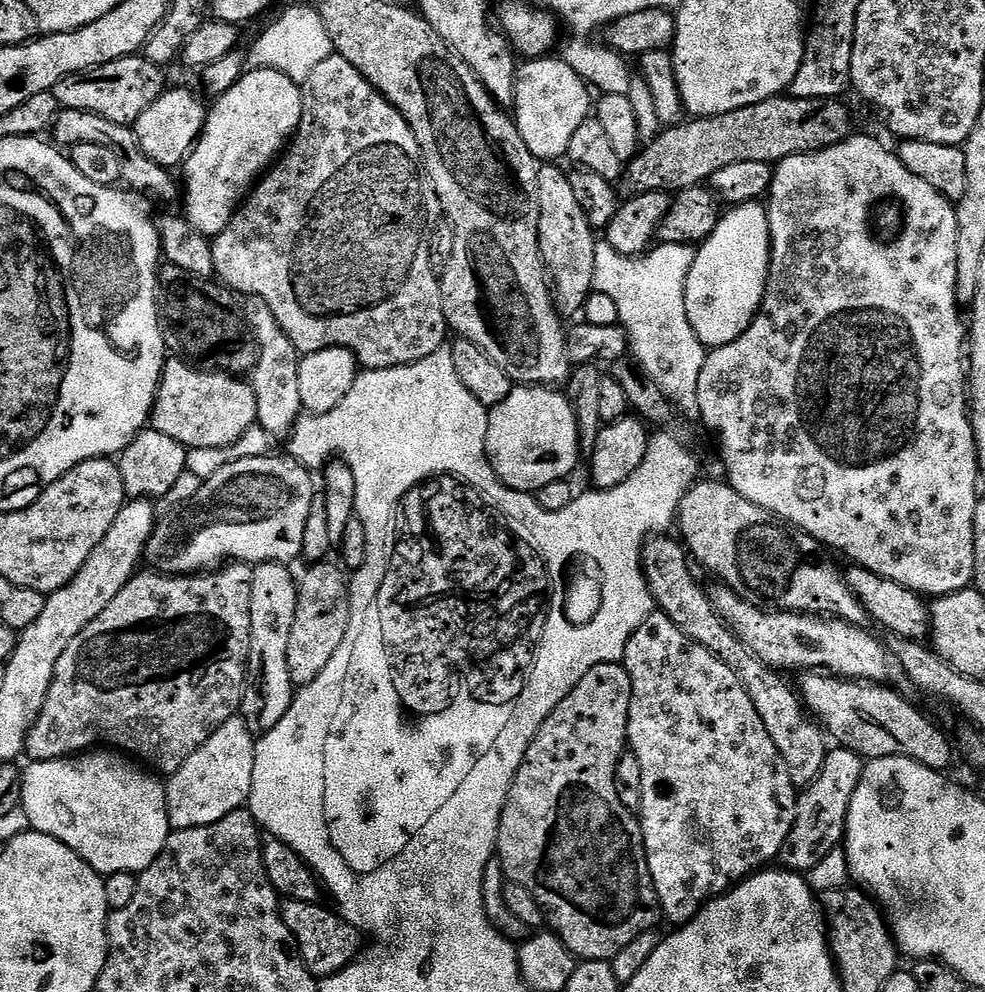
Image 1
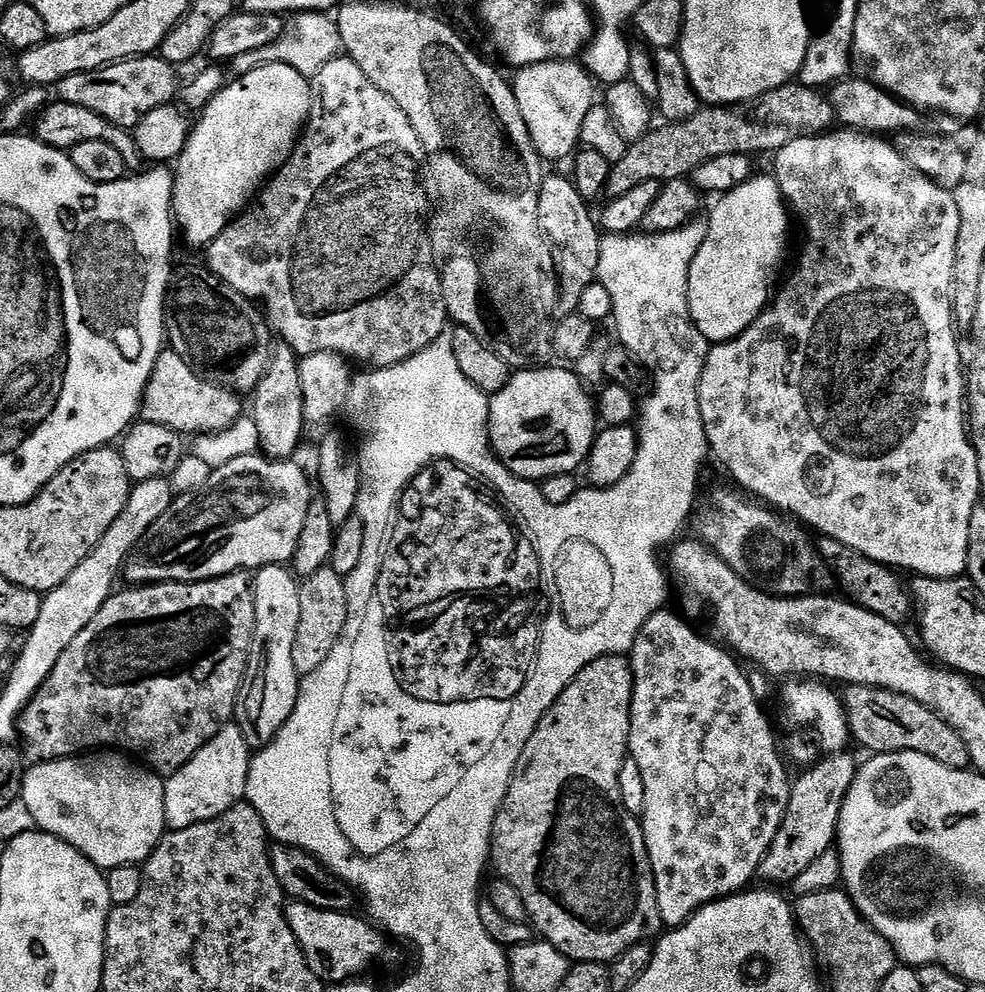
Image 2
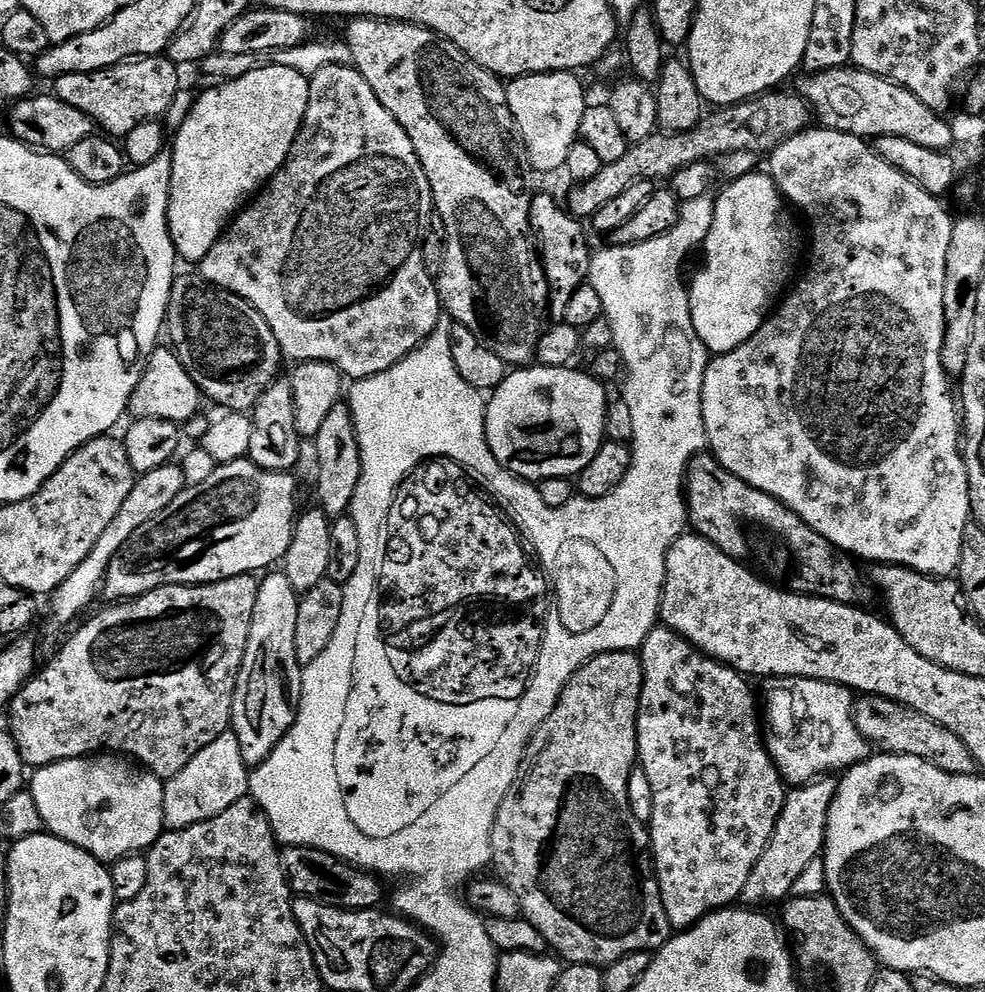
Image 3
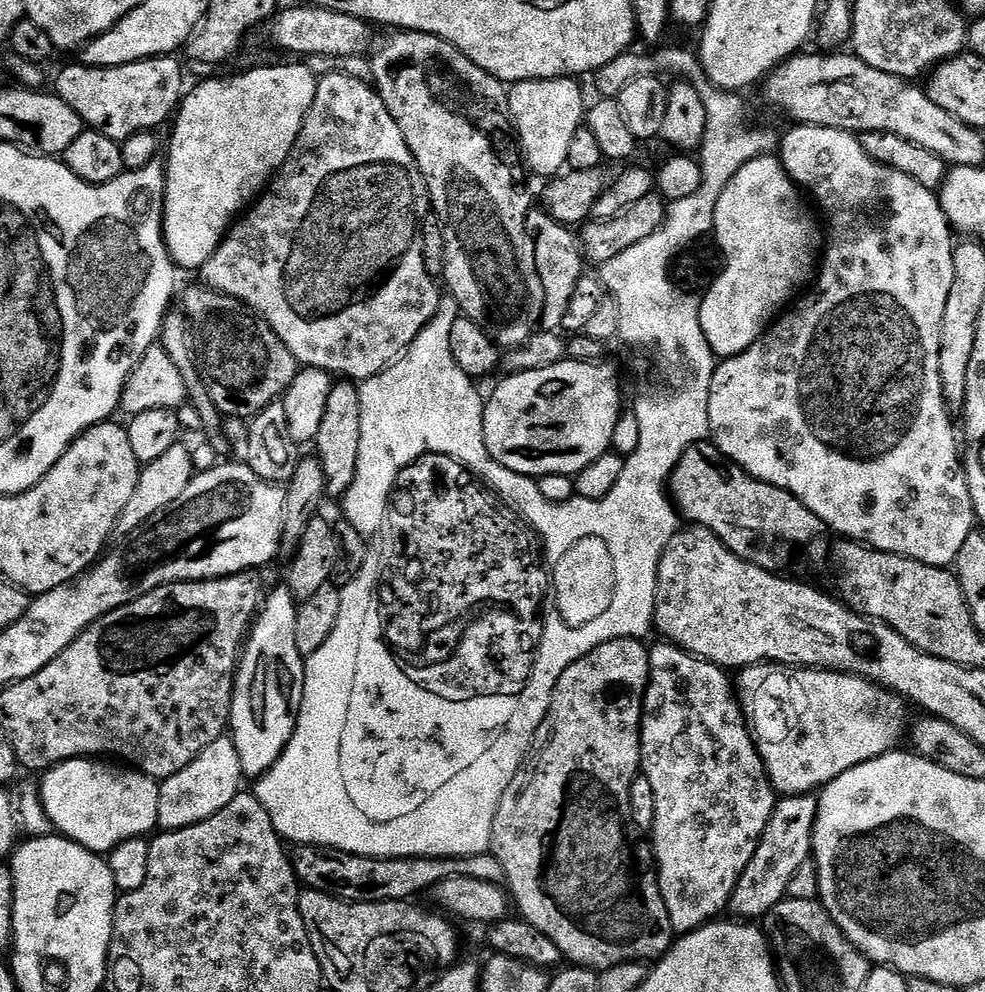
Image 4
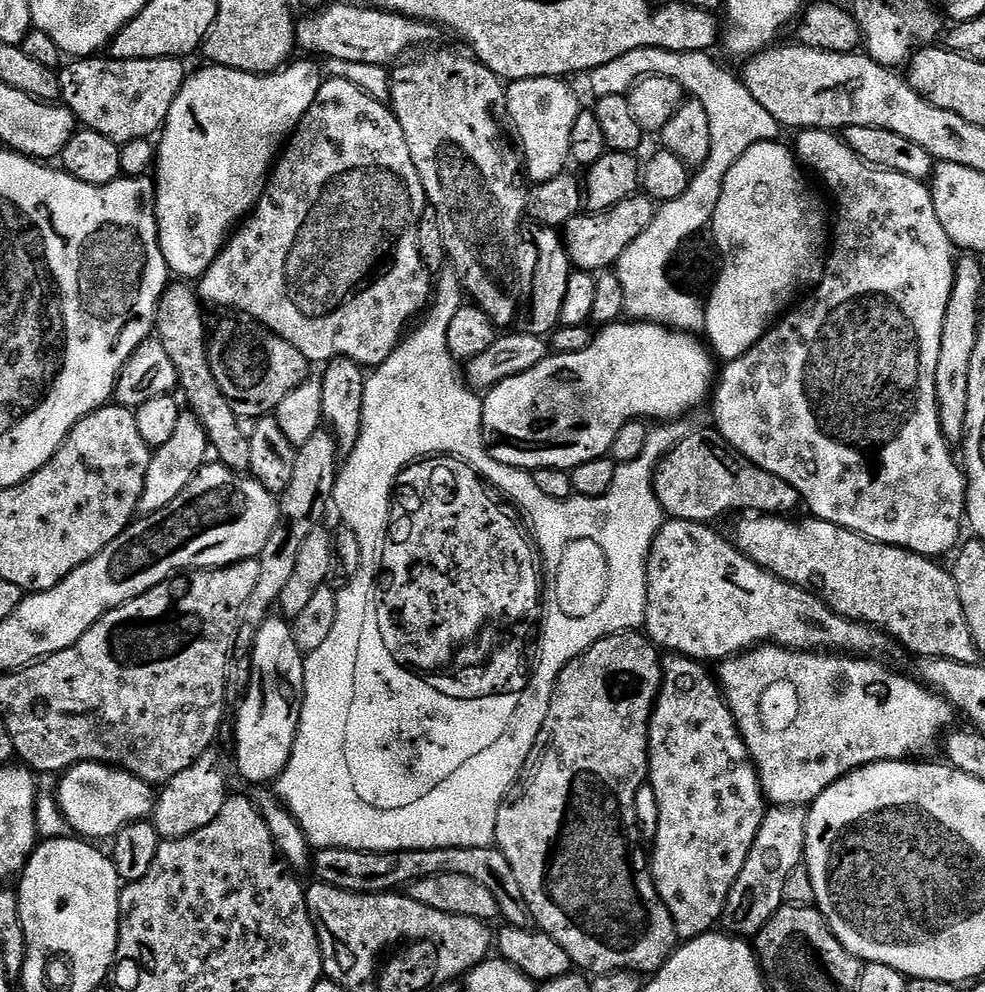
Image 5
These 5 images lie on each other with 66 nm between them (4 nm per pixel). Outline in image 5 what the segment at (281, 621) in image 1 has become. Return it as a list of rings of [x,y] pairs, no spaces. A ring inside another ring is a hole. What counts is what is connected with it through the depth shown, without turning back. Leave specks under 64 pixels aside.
[[[269,618],[262,626],[262,630],[258,630],[256,641],[252,647],[252,677],[248,683],[248,691],[244,693],[239,701],[240,709],[236,712],[236,768],[240,771],[240,776],[244,780],[249,780],[252,784],[268,784],[279,780],[280,775],[286,770],[286,766],[290,762],[290,754],[294,750],[294,742],[296,741],[296,731],[300,725],[300,711],[304,705],[304,662],[305,653],[298,650],[298,646],[292,637],[292,625],[284,618]]]

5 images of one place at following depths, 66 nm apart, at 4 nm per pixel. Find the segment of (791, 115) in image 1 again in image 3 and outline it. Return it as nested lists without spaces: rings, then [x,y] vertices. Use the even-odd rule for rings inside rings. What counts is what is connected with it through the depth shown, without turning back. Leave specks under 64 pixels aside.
[[[773,90],[763,96],[753,96],[740,104],[729,104],[719,110],[712,110],[689,132],[665,132],[657,130],[644,140],[637,140],[618,158],[618,162],[604,164],[594,178],[573,183],[572,193],[566,199],[566,207],[577,218],[590,218],[602,206],[634,182],[651,180],[664,182],[675,172],[699,160],[711,161],[725,156],[728,152],[746,150],[757,154],[771,153],[782,142],[806,131],[813,123],[814,113],[807,100],[795,91]]]

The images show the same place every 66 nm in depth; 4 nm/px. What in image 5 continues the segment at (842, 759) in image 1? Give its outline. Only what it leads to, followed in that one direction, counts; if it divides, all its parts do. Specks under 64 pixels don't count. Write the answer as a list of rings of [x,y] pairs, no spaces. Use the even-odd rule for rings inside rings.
[[[772,806],[765,811],[754,846],[750,846],[750,858],[746,858],[746,866],[742,866],[742,874],[738,874],[738,882],[734,882],[730,898],[726,898],[722,924],[729,933],[752,938],[772,921],[772,916],[785,903],[783,890],[786,880],[801,867],[807,825],[807,807]]]

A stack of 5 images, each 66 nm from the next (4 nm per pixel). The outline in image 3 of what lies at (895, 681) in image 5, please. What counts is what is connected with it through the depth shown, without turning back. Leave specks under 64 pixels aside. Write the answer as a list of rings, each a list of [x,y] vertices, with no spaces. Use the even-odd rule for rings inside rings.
[[[801,676],[784,678],[773,684],[776,685],[765,694],[764,700],[762,696],[763,707],[764,704],[768,707],[766,743],[776,769],[789,785],[808,784],[825,774],[839,773],[868,759],[868,739],[860,733],[852,717],[852,689]]]

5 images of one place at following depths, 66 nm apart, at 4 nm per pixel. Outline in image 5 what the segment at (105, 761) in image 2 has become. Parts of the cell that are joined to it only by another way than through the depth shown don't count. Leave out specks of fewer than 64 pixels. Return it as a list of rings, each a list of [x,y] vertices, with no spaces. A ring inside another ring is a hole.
[[[75,764],[59,780],[60,789],[55,789],[54,795],[60,801],[60,813],[77,837],[92,842],[107,841],[117,836],[127,824],[151,817],[153,785],[126,770],[114,768],[111,764]]]

